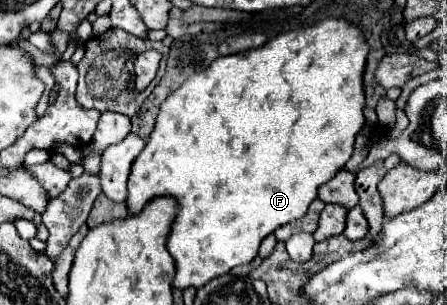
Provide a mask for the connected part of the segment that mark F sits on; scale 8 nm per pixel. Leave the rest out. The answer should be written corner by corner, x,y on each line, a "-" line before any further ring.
329,17
329,19
319,21
307,29
281,33
275,39
271,39
265,47
259,47
257,51
245,51
241,55
217,57
209,69
191,75
179,89
175,89
161,103
159,115
155,121
155,129
149,135
145,149
141,151
141,155
135,159
135,163
131,167
131,175
129,175
129,183
127,183
129,195
127,195
125,203
127,203
129,215
137,215
143,211
143,207
153,197
171,197
177,201
179,209
177,209
177,215
171,223
171,233
167,237
167,247
171,247
169,251
175,259
175,279
173,279
175,289
187,289
187,287
199,289
205,283
209,283
213,277
229,273
237,265
251,263
257,257
259,243
269,233
273,233
277,227
301,219
305,215
309,203
317,197
319,185
333,179
337,175
337,171
341,171
345,167
345,163
349,161
349,157
353,153
355,135
359,133
359,129
365,123
365,117
363,117
363,107
365,107
363,69
365,69
367,51
369,51
369,47
365,43
365,37
361,35
361,31
355,25
351,25
345,19

